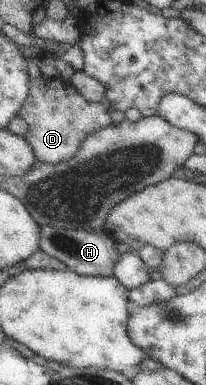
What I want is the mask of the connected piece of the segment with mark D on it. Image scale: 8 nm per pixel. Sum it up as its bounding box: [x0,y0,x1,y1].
[17,77,113,165]

